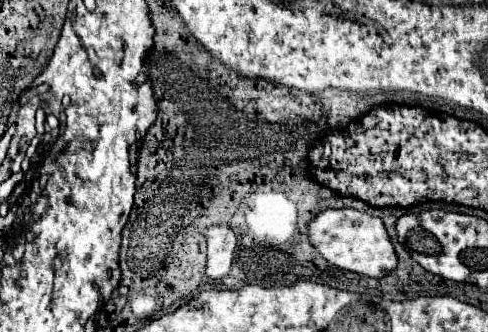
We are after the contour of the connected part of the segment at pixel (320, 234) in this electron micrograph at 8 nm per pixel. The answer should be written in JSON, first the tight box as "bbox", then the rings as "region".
{"bbox":[306,209,398,279],"region":[[[326,209],[308,223],[306,233],[316,251],[338,269],[380,279],[398,265],[394,247],[380,217],[372,217],[356,209]]]}

